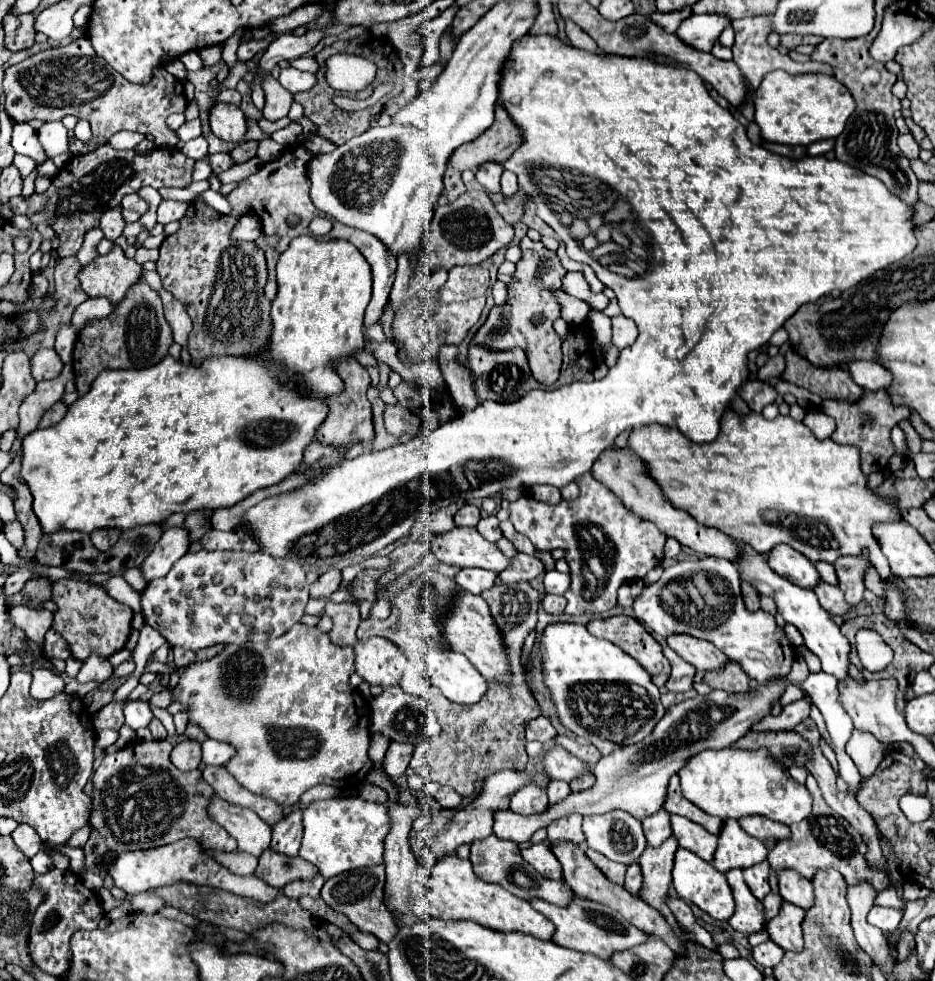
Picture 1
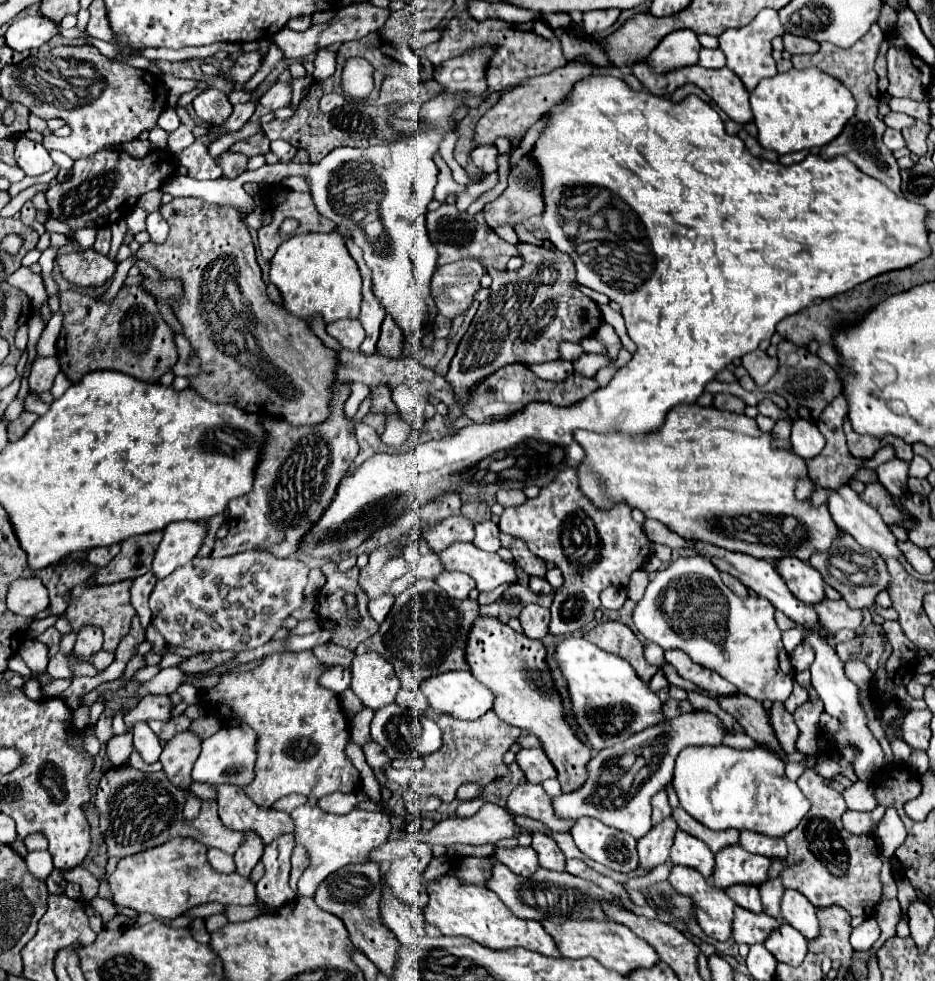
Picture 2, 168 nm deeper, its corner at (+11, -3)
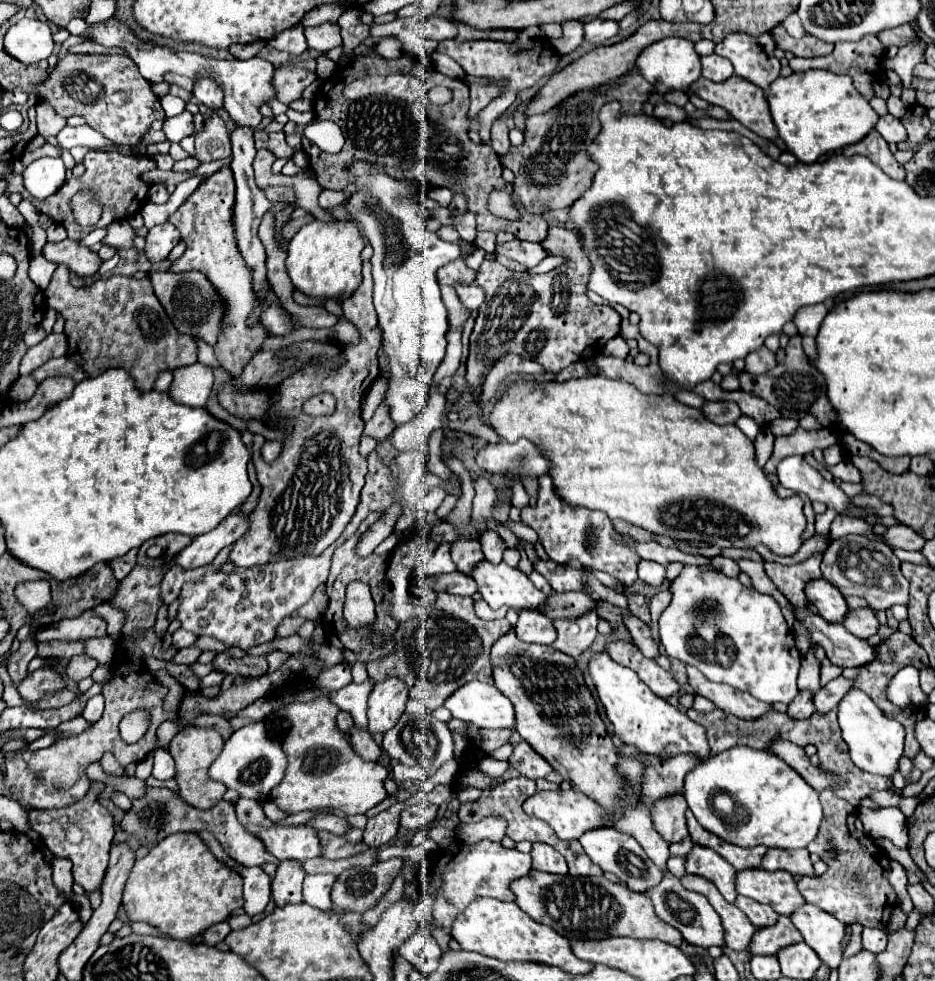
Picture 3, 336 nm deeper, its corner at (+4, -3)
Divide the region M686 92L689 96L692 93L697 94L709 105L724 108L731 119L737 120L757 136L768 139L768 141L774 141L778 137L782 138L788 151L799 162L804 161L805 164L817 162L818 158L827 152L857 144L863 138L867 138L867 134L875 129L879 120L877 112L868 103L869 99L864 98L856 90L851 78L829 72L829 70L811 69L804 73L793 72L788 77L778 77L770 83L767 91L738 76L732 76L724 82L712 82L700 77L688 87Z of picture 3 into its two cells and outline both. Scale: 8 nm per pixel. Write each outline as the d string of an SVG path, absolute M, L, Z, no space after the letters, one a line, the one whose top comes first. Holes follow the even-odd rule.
M811 69L804 73L793 72L788 77L778 77L770 83L770 87L765 91L770 113L774 125L776 126L779 138L786 143L788 151L794 155L799 162L813 164L818 158L827 152L844 149L846 146L857 144L867 134L875 129L879 116L868 103L869 99L864 98L850 77L835 74L829 70Z
M732 76L728 81L712 82L708 81L707 78L700 77L688 87L686 92L689 96L692 93L697 94L709 105L724 108L731 119L737 120L744 127L750 129L752 133L756 133L757 136L768 139L768 141L774 141L779 137L778 130L772 120L765 90L752 84L752 82L748 82L748 80L744 80L744 78Z

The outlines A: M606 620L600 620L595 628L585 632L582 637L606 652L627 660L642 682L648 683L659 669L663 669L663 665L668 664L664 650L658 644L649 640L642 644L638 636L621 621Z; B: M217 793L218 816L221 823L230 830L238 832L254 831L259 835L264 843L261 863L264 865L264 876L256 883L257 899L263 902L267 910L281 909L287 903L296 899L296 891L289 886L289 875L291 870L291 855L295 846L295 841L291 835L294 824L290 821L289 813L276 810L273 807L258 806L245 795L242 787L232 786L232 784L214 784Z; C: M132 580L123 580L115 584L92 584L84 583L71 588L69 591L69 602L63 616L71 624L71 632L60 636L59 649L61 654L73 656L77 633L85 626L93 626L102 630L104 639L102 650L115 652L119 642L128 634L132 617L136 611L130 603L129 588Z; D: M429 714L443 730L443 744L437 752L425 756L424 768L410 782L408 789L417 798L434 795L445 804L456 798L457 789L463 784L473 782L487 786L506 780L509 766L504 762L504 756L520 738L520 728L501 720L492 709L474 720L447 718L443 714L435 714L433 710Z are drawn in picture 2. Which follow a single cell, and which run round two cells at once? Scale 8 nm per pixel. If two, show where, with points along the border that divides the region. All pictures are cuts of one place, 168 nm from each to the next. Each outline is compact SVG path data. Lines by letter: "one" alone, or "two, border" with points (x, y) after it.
A: two, border (644, 644), (644, 659), (658, 669)
B: two, border (290, 834), (288, 832), (279, 833), (264, 845)
C: one
D: one

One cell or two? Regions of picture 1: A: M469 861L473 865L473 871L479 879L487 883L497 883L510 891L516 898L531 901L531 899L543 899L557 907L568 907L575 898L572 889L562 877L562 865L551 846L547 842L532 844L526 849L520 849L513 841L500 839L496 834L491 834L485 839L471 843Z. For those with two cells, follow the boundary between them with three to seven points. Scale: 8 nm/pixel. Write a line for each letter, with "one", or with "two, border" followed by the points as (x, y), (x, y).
A: two, border (521, 849), (522, 858), (536, 871), (547, 878), (562, 880)

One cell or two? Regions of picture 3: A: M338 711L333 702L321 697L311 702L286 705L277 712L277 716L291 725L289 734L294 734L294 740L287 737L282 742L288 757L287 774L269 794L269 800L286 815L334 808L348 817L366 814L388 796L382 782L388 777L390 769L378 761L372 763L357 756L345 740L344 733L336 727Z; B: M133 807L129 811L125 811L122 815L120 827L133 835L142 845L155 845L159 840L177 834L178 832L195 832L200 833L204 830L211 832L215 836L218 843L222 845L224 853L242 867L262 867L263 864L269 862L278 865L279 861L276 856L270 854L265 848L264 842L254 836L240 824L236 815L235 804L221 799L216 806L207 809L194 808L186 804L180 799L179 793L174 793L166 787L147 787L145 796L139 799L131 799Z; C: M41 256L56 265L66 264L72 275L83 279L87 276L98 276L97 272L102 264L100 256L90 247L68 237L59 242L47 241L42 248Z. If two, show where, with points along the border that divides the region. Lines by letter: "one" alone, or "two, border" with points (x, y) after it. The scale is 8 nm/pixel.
A: one
B: one
C: one

